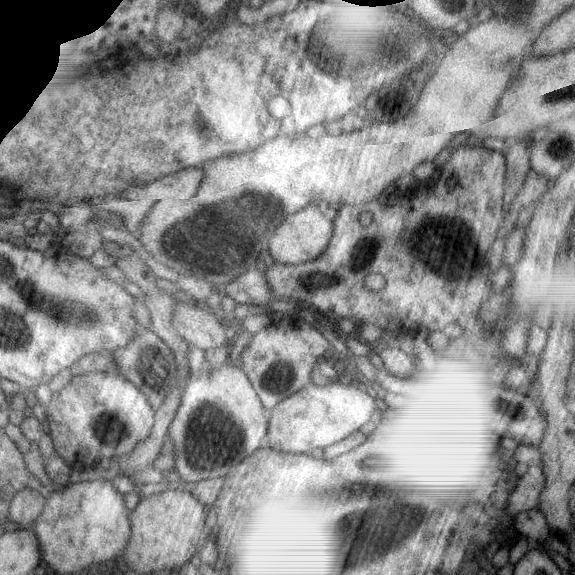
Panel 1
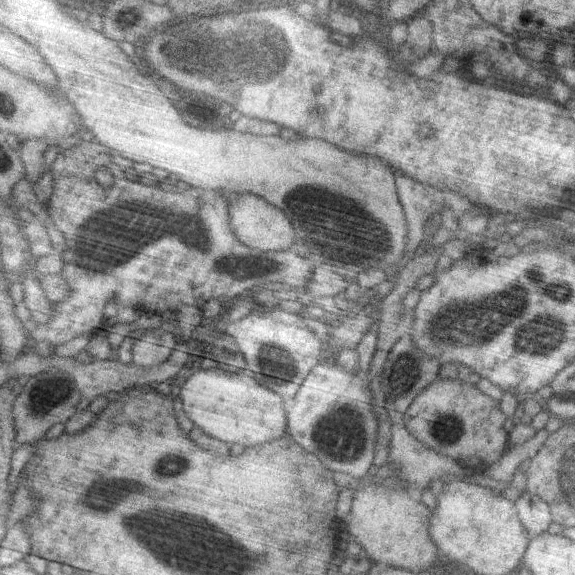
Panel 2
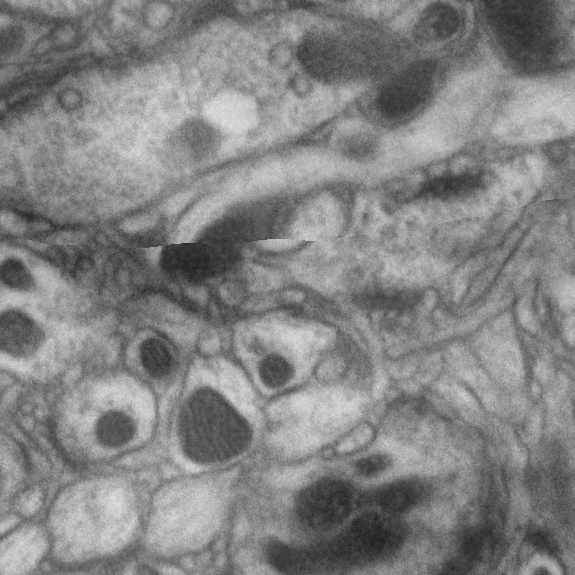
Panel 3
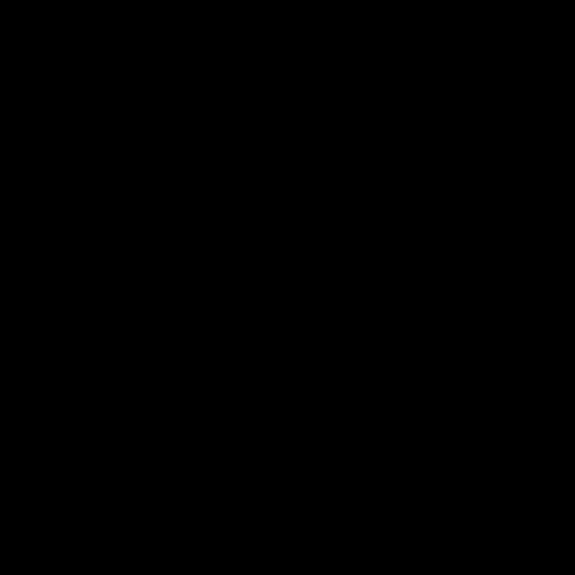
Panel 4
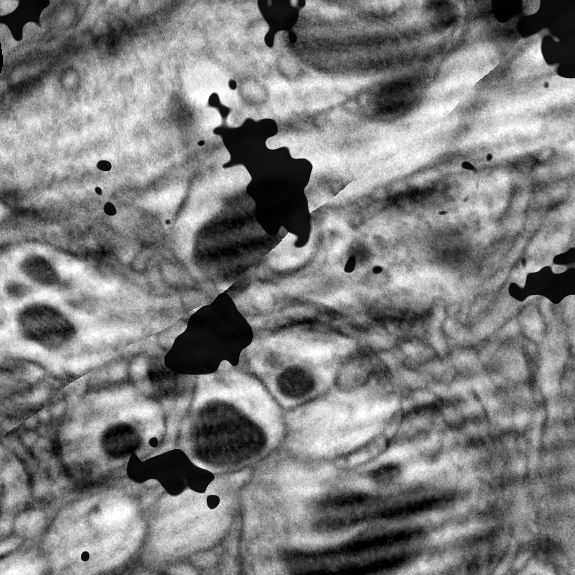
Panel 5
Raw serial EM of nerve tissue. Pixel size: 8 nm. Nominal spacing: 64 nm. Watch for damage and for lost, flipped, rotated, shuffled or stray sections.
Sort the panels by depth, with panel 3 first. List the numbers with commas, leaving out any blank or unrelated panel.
3, 5, 1, 2

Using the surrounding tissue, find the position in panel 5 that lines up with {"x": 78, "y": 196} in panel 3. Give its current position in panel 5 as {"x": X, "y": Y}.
{"x": 69, "y": 188}

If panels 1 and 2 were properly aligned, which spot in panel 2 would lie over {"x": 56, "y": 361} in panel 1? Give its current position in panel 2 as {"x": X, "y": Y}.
{"x": 491, "y": 367}

